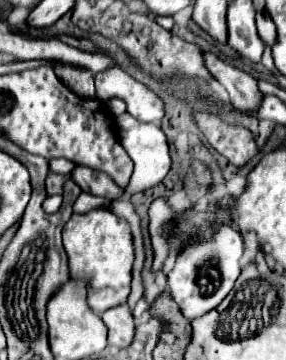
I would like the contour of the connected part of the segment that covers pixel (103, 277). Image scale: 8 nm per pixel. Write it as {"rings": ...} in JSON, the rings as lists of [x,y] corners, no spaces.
{"rings":[[[93,209],[77,215],[63,227],[63,247],[69,257],[69,275],[75,281],[87,281],[87,303],[95,315],[105,313],[111,307],[123,305],[131,291],[131,267],[133,267],[133,243],[131,231],[125,219],[113,215],[109,209]]]}

